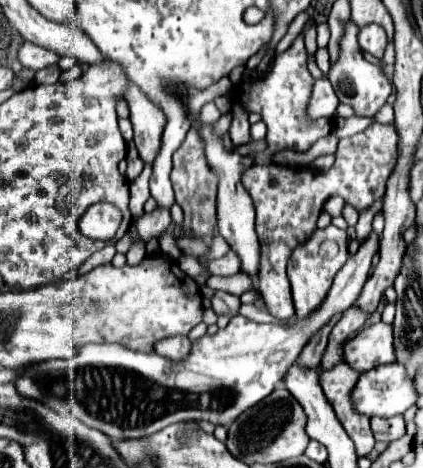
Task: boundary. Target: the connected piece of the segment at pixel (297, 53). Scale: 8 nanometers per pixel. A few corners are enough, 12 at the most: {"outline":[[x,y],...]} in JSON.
{"outline":[[303,33],[263,81],[237,93],[267,125],[265,153],[331,133],[307,117],[315,79]]}

